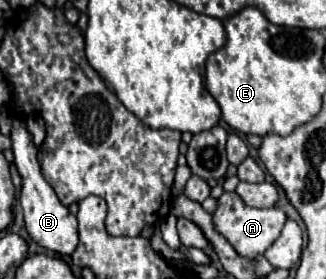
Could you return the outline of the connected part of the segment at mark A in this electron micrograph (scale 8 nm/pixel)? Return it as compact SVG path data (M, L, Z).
M224 192L216 200L216 210L212 212L212 224L216 232L220 232L240 256L250 258L250 260L254 260L256 256L262 256L274 244L274 240L282 232L284 222L286 222L286 214L280 208L246 206L244 200L236 192Z

